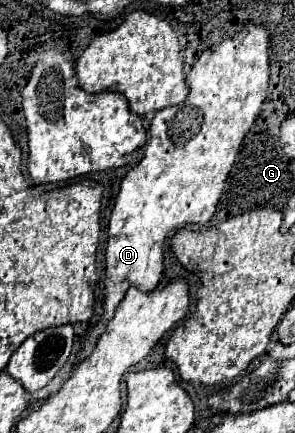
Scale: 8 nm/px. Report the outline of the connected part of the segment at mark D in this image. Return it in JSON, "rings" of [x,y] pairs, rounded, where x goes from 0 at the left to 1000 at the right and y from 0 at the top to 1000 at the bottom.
{"rings":[[[831,53],[797,81],[756,90],[749,99],[708,109],[681,122],[668,145],[634,173],[634,192],[647,201],[641,224],[600,242],[566,247],[525,261],[505,293],[505,326],[492,335],[492,358],[478,372],[424,404],[410,418],[410,441],[397,450],[390,478],[369,506],[369,552],[363,552],[363,584],[356,584],[356,718],[342,741],[322,751],[308,778],[288,788],[268,829],[302,824],[322,801],[329,778],[349,769],[363,741],[383,737],[383,723],[403,695],[424,686],[437,658],[471,663],[478,672],[512,672],[546,649],[546,584],[559,570],[566,547],[641,515],[702,515],[742,469],[756,446],[769,404],[797,376],[810,339],[824,330],[831,307],[851,298],[864,275],[885,261],[892,233],[912,206],[912,141],[905,141],[905,109],[912,109],[912,72],[892,58]]]}

